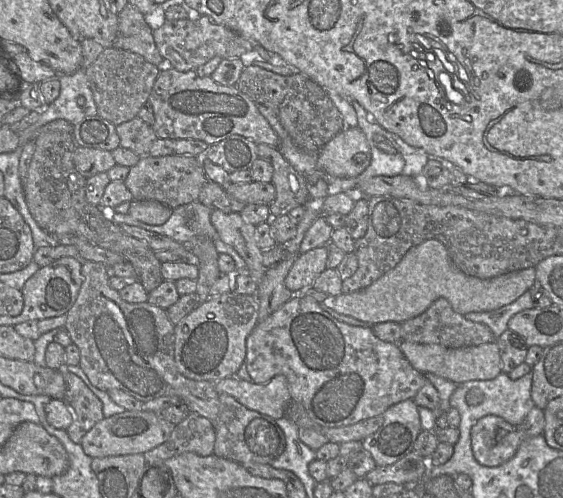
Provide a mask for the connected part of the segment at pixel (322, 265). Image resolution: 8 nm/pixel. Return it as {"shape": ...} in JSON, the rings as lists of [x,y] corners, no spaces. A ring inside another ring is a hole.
{"shape":[[[327,246],[297,255],[285,278],[286,287],[293,293],[312,287],[316,278],[327,268],[327,258]]]}

